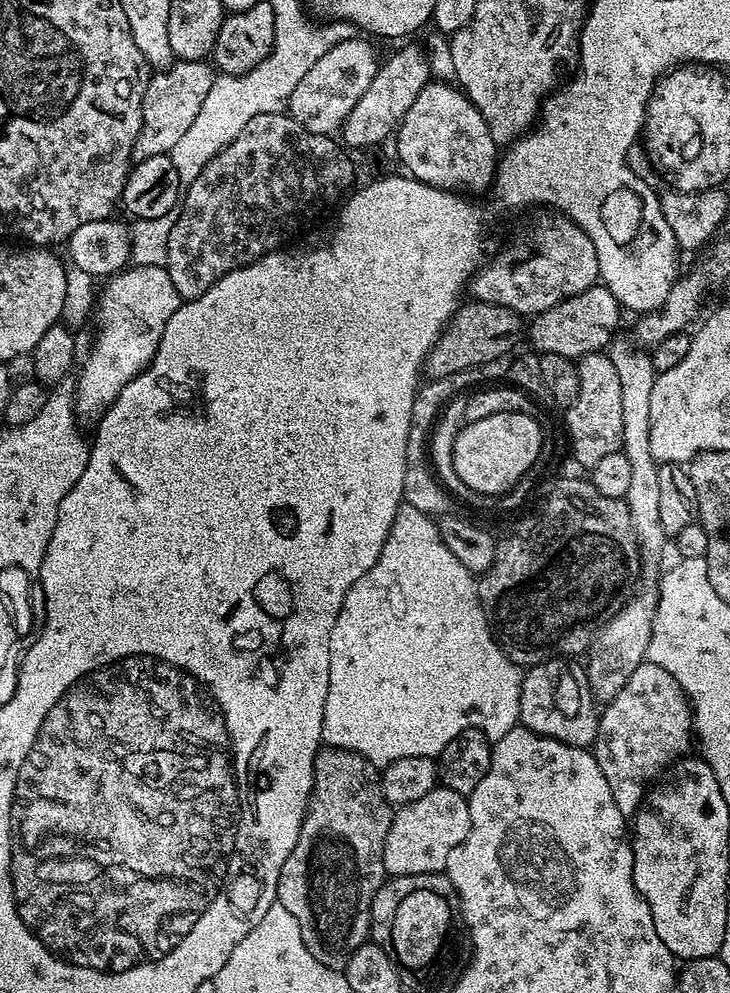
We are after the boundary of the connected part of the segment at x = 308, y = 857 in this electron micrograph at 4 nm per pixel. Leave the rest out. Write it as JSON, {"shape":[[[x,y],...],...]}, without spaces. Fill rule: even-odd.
{"shape":[[[321,747],[316,754],[312,775],[312,797],[298,834],[294,850],[280,871],[276,899],[298,918],[298,930],[306,942],[306,950],[327,968],[339,969],[348,957],[366,943],[372,927],[372,899],[386,879],[384,843],[392,825],[393,805],[384,796],[384,785],[377,765],[349,752],[347,748]]]}

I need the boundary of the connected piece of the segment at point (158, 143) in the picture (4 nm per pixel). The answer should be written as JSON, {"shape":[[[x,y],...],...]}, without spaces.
{"shape":[[[182,60],[173,62],[169,68],[153,71],[147,77],[144,94],[140,98],[140,136],[152,136],[151,155],[171,153],[174,142],[178,142],[178,138],[186,134],[190,122],[194,122],[202,98],[208,93],[214,79],[213,69],[208,69],[206,65],[198,60]]]}

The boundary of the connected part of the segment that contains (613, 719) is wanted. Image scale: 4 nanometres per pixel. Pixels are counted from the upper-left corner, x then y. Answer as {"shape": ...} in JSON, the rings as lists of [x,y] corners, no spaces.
{"shape":[[[647,662],[630,674],[624,689],[605,708],[598,716],[594,755],[602,774],[606,774],[606,782],[610,782],[618,810],[625,818],[632,818],[644,802],[646,789],[657,779],[655,776],[671,762],[672,752],[678,751],[688,736],[690,740],[694,713],[675,678],[666,674],[662,666]]]}

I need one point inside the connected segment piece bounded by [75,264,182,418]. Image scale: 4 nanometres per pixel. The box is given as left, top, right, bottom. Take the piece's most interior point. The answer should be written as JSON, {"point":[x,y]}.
{"point":[131,311]}

